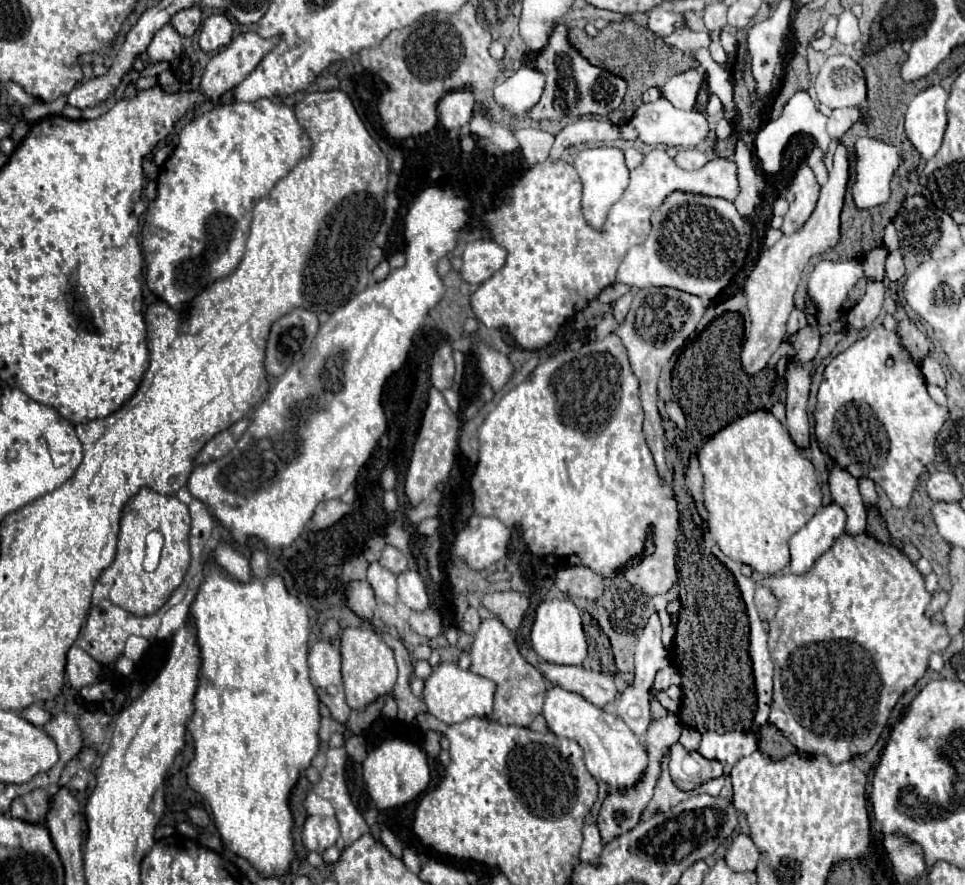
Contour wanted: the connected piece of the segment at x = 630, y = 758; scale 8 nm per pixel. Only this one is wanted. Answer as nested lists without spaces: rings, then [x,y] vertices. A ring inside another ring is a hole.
[[[559,686],[547,690],[543,716],[557,738],[571,738],[581,744],[581,748],[585,750],[587,770],[595,780],[603,780],[619,790],[627,790],[643,778],[643,772],[647,768],[647,752],[621,718],[597,708],[583,696],[567,692]]]

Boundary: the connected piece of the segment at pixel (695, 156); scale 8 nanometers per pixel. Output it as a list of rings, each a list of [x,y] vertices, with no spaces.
[[[679,150],[675,156],[675,164],[685,168],[685,170],[701,168],[705,162],[707,162],[707,156],[699,150]]]

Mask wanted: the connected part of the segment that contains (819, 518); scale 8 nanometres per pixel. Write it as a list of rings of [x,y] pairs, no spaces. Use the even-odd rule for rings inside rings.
[[[835,502],[819,508],[817,514],[791,538],[789,550],[791,550],[791,562],[789,570],[793,574],[805,574],[819,556],[823,556],[835,540],[845,530],[845,512]]]

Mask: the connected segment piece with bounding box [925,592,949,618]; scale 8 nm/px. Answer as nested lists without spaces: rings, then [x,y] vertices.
[[[937,592],[937,594],[933,594],[933,598],[931,598],[931,602],[929,602],[927,610],[925,610],[927,618],[933,618],[933,616],[947,604],[947,600],[949,600],[947,592]]]

